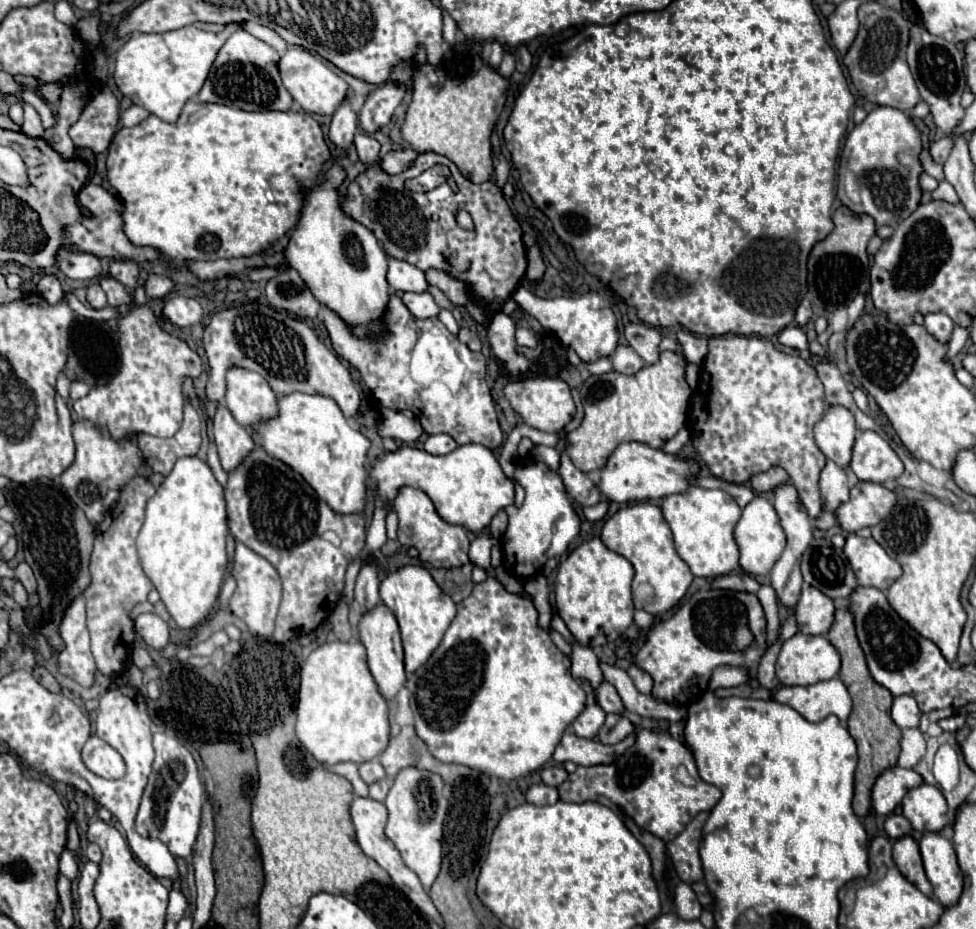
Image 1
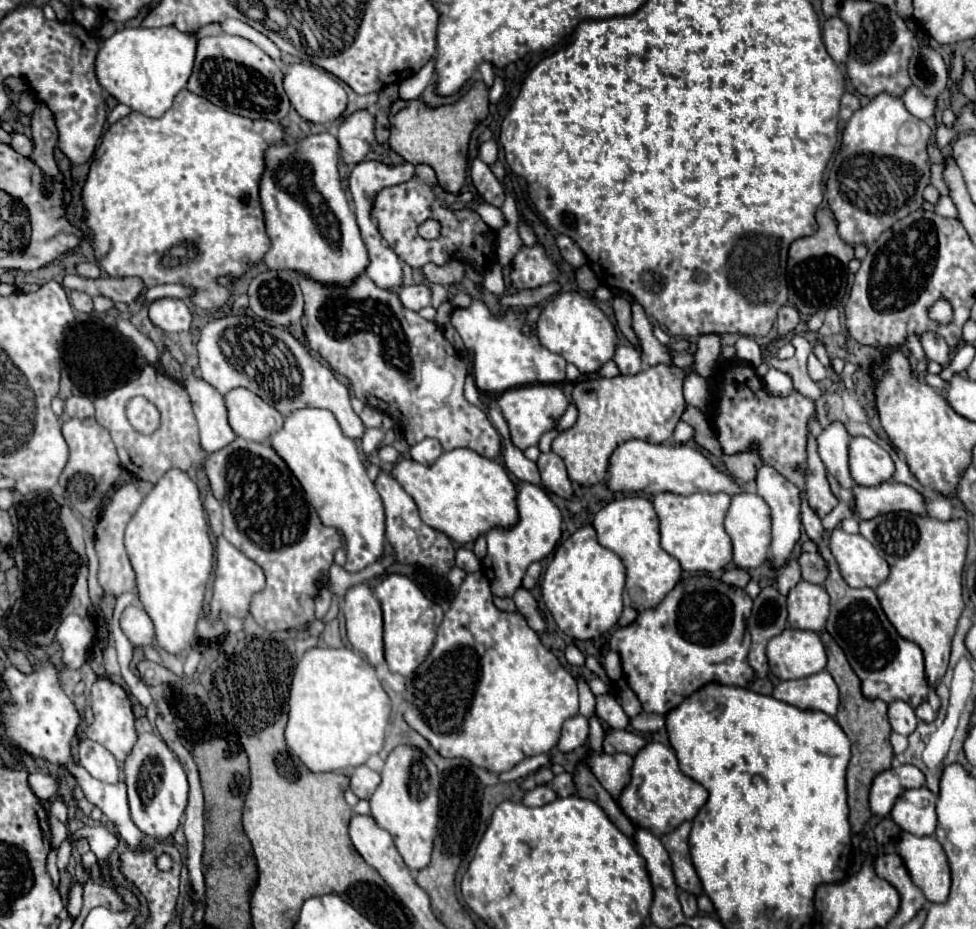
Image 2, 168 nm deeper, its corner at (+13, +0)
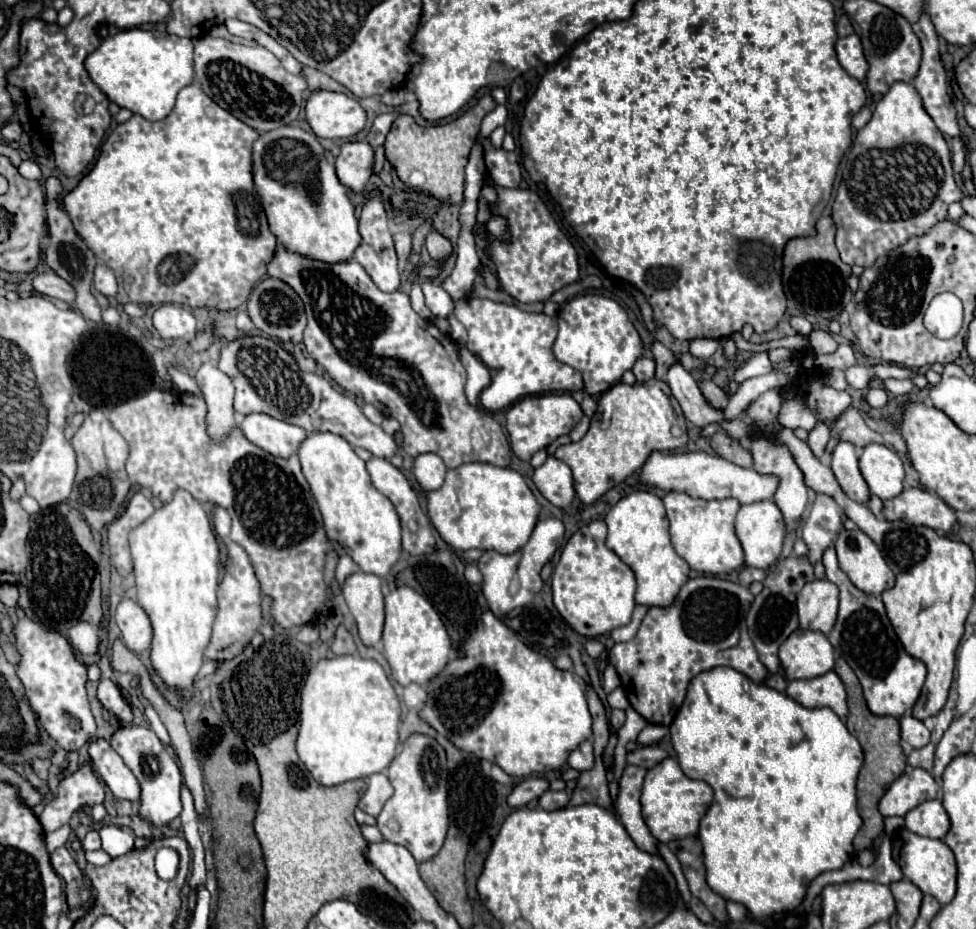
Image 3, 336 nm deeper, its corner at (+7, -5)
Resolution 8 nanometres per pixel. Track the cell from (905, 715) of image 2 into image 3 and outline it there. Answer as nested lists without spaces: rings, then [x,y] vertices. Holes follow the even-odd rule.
[[[904,716],[900,720],[900,730],[902,730],[902,740],[908,742],[912,748],[922,748],[930,742],[930,730],[912,716]]]

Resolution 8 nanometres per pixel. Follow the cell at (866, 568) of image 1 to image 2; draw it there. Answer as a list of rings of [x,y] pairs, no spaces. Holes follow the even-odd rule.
[[[834,529],[830,535],[830,551],[850,587],[876,589],[888,577],[888,563],[862,535],[850,535],[844,529]]]

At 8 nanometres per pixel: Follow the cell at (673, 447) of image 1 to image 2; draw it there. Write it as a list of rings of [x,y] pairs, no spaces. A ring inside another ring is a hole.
[[[680,421],[678,425],[676,425],[676,429],[674,429],[674,435],[672,435],[672,439],[674,439],[674,443],[686,443],[690,437],[692,437],[692,429],[690,429],[690,425],[686,425],[684,421]]]

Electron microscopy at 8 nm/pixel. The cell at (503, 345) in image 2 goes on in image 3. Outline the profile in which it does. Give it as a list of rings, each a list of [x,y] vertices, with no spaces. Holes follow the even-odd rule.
[[[422,282],[422,290],[426,296],[426,306],[434,316],[448,318],[450,314],[454,314],[464,324],[464,328],[468,330],[466,348],[492,370],[492,382],[480,394],[480,404],[488,412],[504,410],[506,406],[530,394],[582,390],[580,372],[558,362],[552,352],[552,344],[558,334],[554,316],[522,312],[516,306],[484,298],[454,300],[442,286],[436,286],[432,282]]]

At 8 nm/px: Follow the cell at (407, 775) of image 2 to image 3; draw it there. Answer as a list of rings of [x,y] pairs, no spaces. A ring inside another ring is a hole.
[[[412,734],[390,764],[388,778],[394,794],[376,818],[384,840],[408,848],[416,862],[430,860],[442,848],[448,830],[448,768],[444,748],[426,734]]]

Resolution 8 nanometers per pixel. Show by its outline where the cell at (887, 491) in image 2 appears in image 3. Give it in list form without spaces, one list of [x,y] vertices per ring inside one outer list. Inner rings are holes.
[[[908,488],[900,496],[884,502],[884,514],[888,520],[904,520],[916,526],[928,526],[952,534],[958,516],[942,498],[922,488]]]

